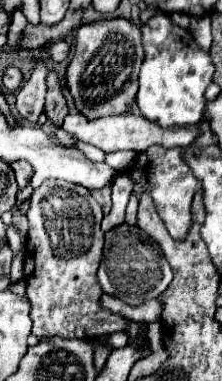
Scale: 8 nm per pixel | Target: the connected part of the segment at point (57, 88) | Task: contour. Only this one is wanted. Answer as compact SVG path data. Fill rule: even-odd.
M52 71L48 73L48 95L46 95L46 115L48 119L54 123L54 125L62 125L64 117L68 115L68 105L66 105L66 99L62 95L62 85L60 85L60 79L58 79L58 73Z

